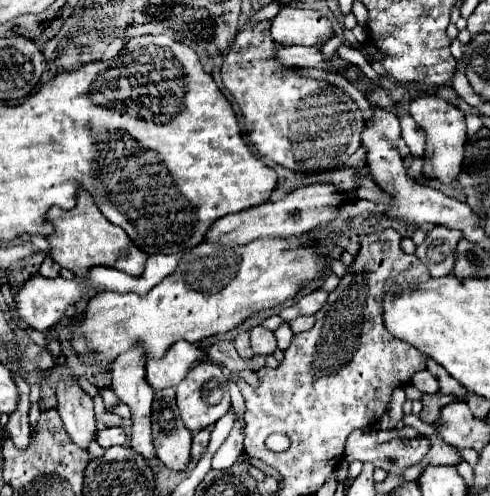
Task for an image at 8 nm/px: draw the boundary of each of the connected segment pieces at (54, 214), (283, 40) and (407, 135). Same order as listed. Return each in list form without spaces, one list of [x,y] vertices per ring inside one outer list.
[[[80,187],[80,191],[76,191],[76,207],[74,209],[64,211],[60,207],[52,207],[52,209],[48,209],[46,219],[48,219],[50,225],[54,225],[54,233],[46,237],[48,243],[50,243],[48,255],[60,267],[70,269],[74,275],[82,277],[94,265],[114,267],[114,269],[126,271],[130,275],[140,275],[144,271],[146,253],[142,253],[130,241],[130,237],[126,235],[124,229],[108,223],[108,219],[94,205],[88,191],[84,191],[82,187]]]
[[[294,5],[280,7],[278,15],[274,19],[270,19],[270,33],[272,33],[272,39],[280,45],[294,45],[294,43],[316,45],[318,41],[328,41],[334,35],[332,25],[324,15],[320,15],[318,11],[312,11],[312,9],[298,9]]]
[[[396,103],[396,109],[398,109],[398,115],[400,115],[400,123],[402,123],[402,139],[410,147],[410,153],[414,157],[420,157],[424,153],[424,139],[426,139],[424,131],[402,111],[404,109],[402,103]]]

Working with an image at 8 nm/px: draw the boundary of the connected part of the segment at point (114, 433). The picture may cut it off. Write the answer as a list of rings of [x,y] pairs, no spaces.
[[[106,427],[106,429],[98,431],[96,441],[100,447],[106,449],[112,445],[124,445],[128,439],[126,439],[126,431],[122,427]]]

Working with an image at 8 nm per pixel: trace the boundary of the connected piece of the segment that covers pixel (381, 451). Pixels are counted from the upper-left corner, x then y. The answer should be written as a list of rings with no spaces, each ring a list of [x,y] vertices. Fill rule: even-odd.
[[[366,427],[354,431],[346,441],[344,459],[352,463],[352,459],[368,461],[374,467],[384,469],[388,475],[402,475],[408,467],[422,461],[422,457],[430,449],[430,439],[392,439],[388,443],[376,441],[376,427]]]

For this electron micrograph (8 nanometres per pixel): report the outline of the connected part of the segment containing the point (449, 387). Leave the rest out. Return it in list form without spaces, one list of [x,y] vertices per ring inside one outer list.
[[[428,359],[428,371],[432,373],[432,375],[436,375],[436,379],[438,379],[438,383],[440,383],[440,393],[444,393],[444,395],[454,395],[454,397],[458,397],[458,399],[466,399],[466,389],[464,387],[460,387],[460,383],[456,381],[456,379],[452,379],[440,365],[436,365],[432,359]]]

